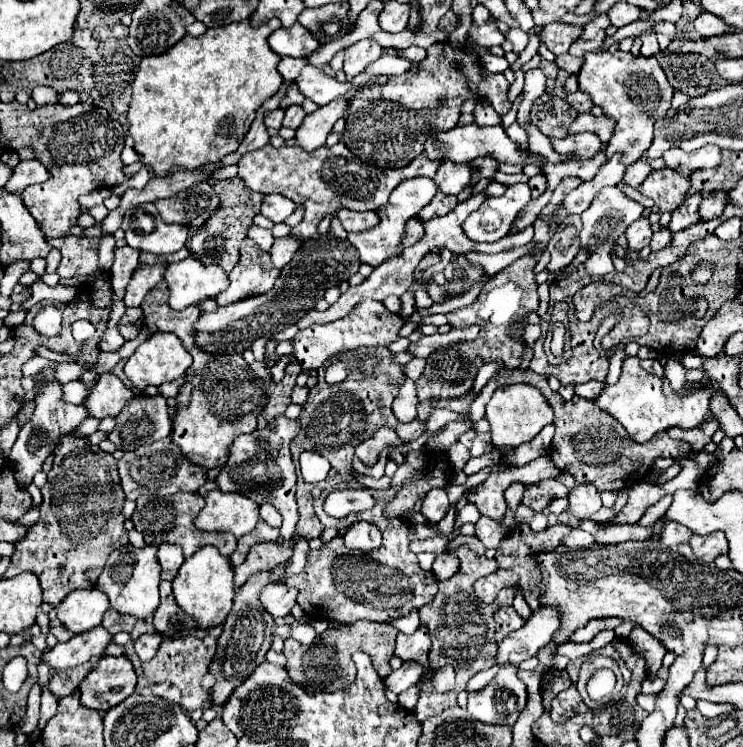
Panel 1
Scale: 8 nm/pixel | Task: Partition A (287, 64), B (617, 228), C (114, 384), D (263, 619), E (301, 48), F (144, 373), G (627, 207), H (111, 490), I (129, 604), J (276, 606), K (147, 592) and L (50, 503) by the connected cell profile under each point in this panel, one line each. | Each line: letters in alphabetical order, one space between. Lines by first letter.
A
B G
C
D
E
F
H L
I K
J

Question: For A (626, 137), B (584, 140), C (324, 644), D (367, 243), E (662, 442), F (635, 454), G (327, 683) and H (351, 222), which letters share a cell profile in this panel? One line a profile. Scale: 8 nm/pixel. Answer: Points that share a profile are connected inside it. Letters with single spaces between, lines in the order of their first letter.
A
B
C G
D
E F
H

